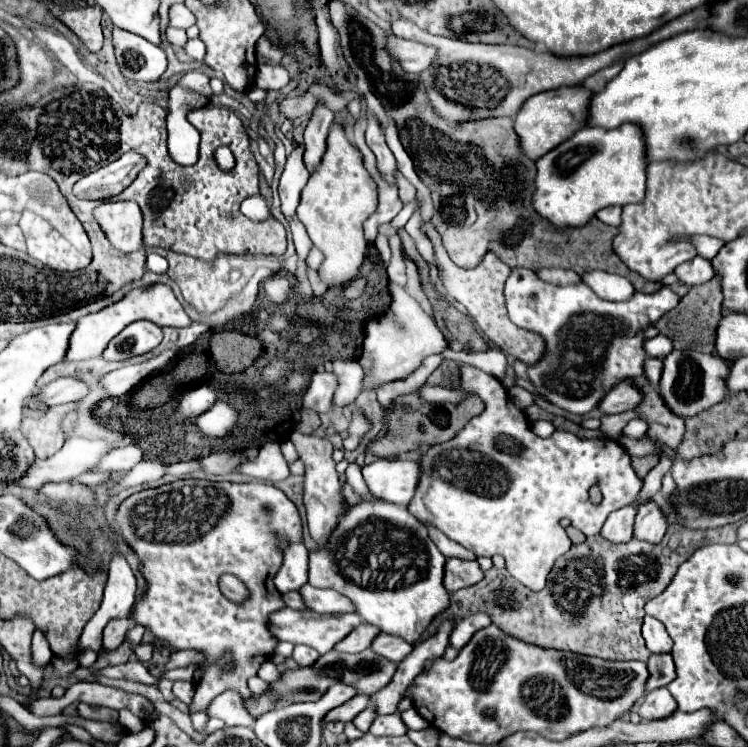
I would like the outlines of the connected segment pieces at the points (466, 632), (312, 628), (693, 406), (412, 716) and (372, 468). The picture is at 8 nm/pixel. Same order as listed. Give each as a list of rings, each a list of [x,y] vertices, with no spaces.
[[[473,613],[473,615],[461,619],[457,623],[457,627],[453,627],[453,635],[451,635],[449,643],[455,649],[461,649],[473,637],[475,631],[479,631],[483,627],[489,627],[489,625],[491,625],[491,615],[489,613]]]
[[[279,609],[275,613],[269,615],[267,619],[267,627],[271,631],[273,637],[277,637],[279,641],[289,641],[293,645],[309,645],[313,649],[317,649],[321,655],[333,649],[333,643],[341,641],[345,635],[349,635],[349,631],[353,631],[355,627],[359,627],[363,623],[363,619],[357,613],[345,613],[345,615],[309,615],[307,611],[295,611],[295,609]]]
[[[671,351],[663,359],[663,375],[659,381],[659,395],[665,405],[677,417],[695,417],[701,411],[725,401],[729,397],[727,377],[731,373],[731,363],[727,359],[699,353],[699,351]]]
[[[414,708],[401,713],[401,718],[410,730],[422,730],[429,726],[429,722],[423,719]]]
[[[377,459],[363,467],[363,479],[377,499],[407,505],[417,487],[419,467],[411,459]]]

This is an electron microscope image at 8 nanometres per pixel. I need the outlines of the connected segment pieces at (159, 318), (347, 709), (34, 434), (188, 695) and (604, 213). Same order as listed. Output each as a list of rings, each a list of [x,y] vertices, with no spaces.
[[[157,283],[147,289],[133,289],[121,301],[117,301],[97,313],[85,315],[77,321],[77,327],[75,327],[71,341],[69,341],[69,349],[65,353],[65,361],[85,361],[85,359],[99,357],[117,333],[121,333],[129,323],[139,321],[139,319],[153,321],[159,327],[189,327],[193,323],[191,317],[183,311],[181,303],[175,299],[173,291],[167,285]]]
[[[355,695],[353,699],[349,699],[347,703],[343,703],[341,707],[337,707],[337,709],[333,709],[327,717],[325,717],[325,721],[353,721],[365,707],[369,705],[369,695]]]
[[[73,403],[59,405],[59,407],[51,407],[47,411],[47,415],[41,419],[23,419],[21,431],[23,431],[25,439],[29,441],[29,445],[35,449],[35,455],[39,459],[51,457],[53,453],[57,453],[63,447],[65,437],[61,431],[61,419],[71,409],[75,409]]]
[[[178,680],[173,684],[173,694],[176,698],[185,701],[187,705],[193,701],[193,693],[195,693],[195,685],[189,681]]]
[[[609,207],[609,209],[601,209],[597,213],[597,217],[607,223],[607,225],[615,225],[619,227],[621,225],[621,207]]]

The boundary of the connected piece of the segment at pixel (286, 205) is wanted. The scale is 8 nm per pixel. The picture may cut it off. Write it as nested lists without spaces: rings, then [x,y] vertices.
[[[299,145],[289,157],[285,171],[279,181],[279,197],[281,197],[281,211],[287,219],[295,217],[295,209],[301,199],[301,191],[309,181],[309,171],[303,165],[303,147]]]

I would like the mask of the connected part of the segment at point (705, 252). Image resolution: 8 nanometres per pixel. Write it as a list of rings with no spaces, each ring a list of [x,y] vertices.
[[[699,235],[693,239],[693,243],[697,247],[697,255],[701,255],[703,259],[713,259],[725,241],[717,239],[717,237],[709,237],[709,235]]]

